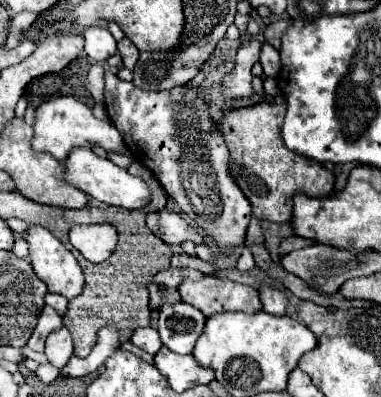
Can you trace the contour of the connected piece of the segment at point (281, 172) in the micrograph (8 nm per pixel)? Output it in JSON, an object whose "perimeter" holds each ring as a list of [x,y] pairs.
{"perimeter":[[[276,95],[272,103],[262,101],[252,107],[224,111],[216,123],[216,129],[224,137],[230,151],[230,173],[250,201],[252,215],[276,223],[292,219],[294,193],[302,191],[310,197],[324,197],[334,191],[334,175],[324,165],[318,161],[308,161],[308,157],[300,157],[284,145],[280,137],[284,113],[286,101],[282,95]]]}

